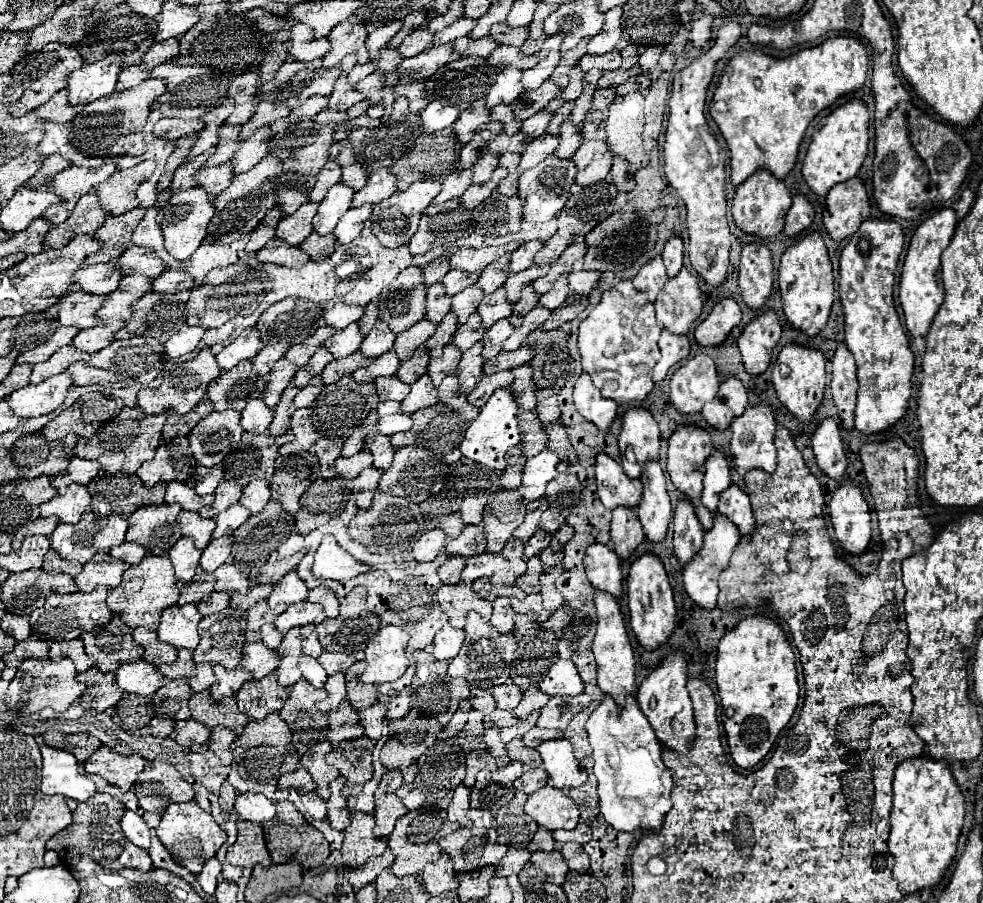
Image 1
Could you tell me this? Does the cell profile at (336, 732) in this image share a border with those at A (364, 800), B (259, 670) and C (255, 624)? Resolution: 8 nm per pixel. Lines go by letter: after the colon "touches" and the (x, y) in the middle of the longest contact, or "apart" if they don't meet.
A: apart
B: apart
C: apart

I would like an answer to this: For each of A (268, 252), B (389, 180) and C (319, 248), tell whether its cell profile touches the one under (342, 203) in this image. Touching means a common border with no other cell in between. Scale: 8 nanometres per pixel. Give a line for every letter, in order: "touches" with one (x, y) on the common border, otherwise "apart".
A: apart
B: touches (353, 198)
C: touches (321, 233)

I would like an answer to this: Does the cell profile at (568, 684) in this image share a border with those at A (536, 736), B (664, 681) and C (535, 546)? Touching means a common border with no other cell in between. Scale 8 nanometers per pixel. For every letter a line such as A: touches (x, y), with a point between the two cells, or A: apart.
A: apart
B: apart
C: apart

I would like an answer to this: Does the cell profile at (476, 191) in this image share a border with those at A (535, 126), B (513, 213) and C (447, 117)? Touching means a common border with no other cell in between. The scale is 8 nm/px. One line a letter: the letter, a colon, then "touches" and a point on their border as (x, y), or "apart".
A: apart
B: touches (483, 201)
C: apart

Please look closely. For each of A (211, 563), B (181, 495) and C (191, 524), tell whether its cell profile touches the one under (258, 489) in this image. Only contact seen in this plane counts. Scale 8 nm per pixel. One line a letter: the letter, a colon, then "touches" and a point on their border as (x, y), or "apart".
A: apart
B: apart
C: apart

